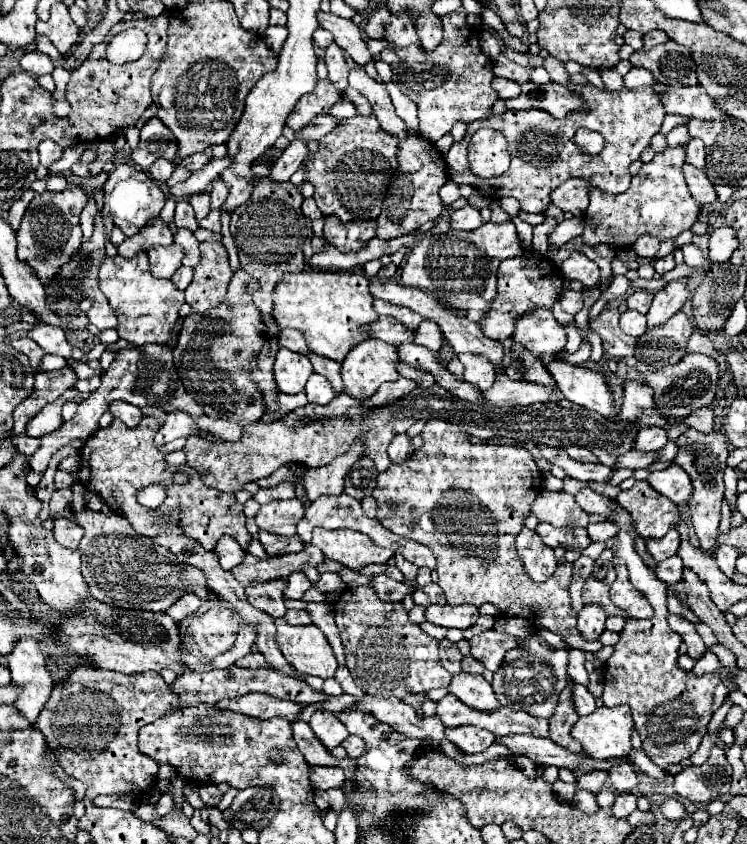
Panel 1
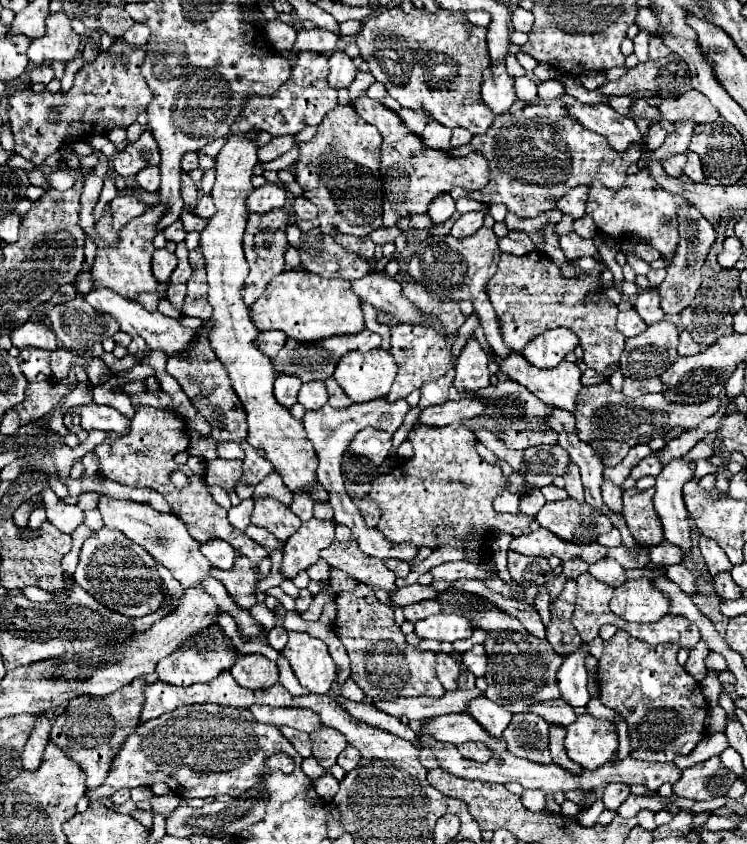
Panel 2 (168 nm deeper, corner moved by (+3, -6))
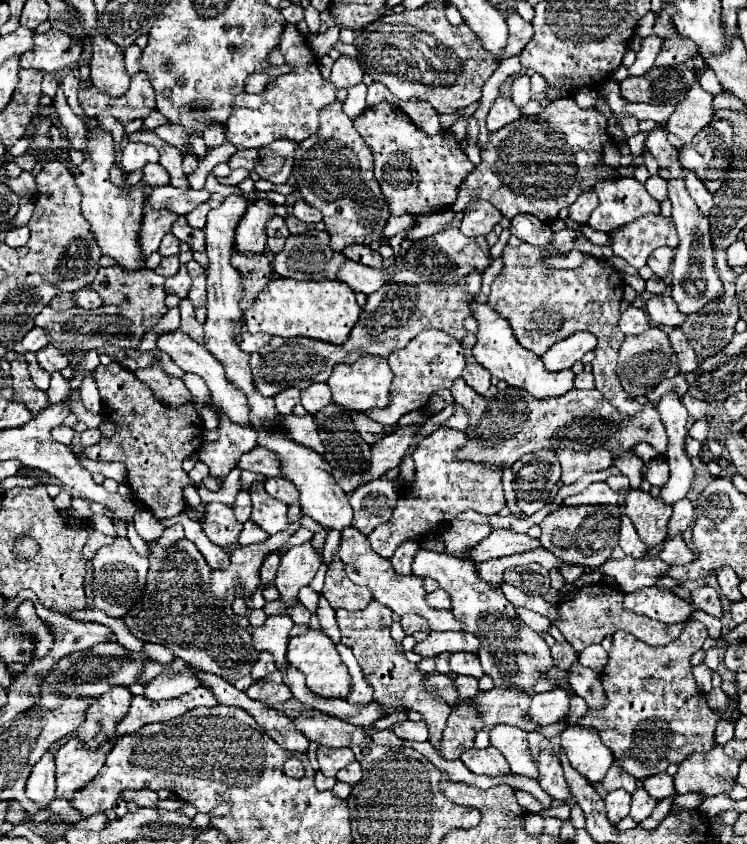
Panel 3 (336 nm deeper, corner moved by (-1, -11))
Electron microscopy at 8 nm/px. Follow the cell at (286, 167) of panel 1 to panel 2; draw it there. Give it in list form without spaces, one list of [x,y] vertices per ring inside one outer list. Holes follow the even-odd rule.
[[[266,183],[260,189],[254,189],[248,197],[248,215],[252,213],[268,213],[272,209],[282,209],[286,203],[286,191],[278,185]]]

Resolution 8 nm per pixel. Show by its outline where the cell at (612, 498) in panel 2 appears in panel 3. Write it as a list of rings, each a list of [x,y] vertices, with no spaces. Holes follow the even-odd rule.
[[[620,512],[620,540],[618,540],[618,546],[626,552],[626,556],[632,556],[632,558],[644,558],[648,546],[644,546],[636,534],[636,528],[632,524],[632,520]]]

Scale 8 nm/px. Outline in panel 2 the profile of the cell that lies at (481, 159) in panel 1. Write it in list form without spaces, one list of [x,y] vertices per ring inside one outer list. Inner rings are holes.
[[[362,95],[354,103],[356,113],[370,125],[374,125],[382,135],[380,147],[380,175],[382,175],[382,191],[384,191],[384,227],[392,227],[398,219],[412,215],[412,213],[426,213],[430,201],[436,195],[448,193],[452,187],[466,187],[466,189],[482,189],[488,183],[488,161],[478,155],[470,153],[466,157],[452,157],[448,151],[430,149],[422,143],[418,135],[414,135],[398,117],[398,113],[390,111],[378,101]]]

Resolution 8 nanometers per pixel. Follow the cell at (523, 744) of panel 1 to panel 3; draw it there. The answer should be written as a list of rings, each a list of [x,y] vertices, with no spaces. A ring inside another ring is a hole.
[[[424,720],[420,722],[402,722],[402,724],[396,724],[392,728],[392,732],[400,738],[406,738],[406,740],[412,740],[412,742],[428,742],[428,724]]]

